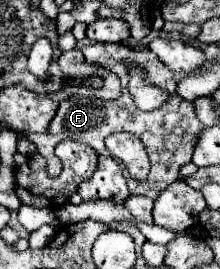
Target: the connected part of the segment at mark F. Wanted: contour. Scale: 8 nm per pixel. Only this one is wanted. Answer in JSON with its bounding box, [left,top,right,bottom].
[16,88,204,200]

